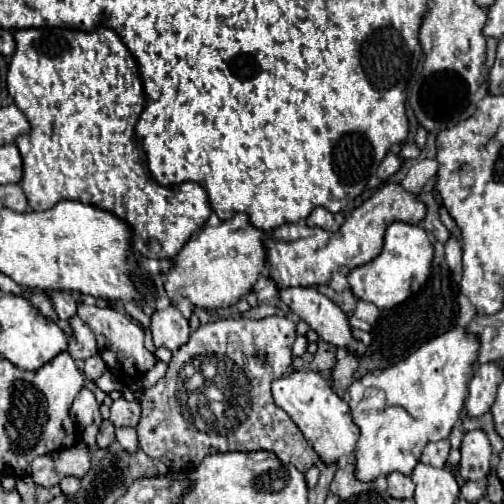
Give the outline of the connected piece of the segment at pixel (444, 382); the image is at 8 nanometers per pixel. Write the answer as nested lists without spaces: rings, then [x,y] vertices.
[[[453,326],[395,366],[365,374],[345,390],[343,398],[353,412],[353,422],[361,430],[355,448],[355,476],[361,482],[373,482],[389,472],[411,476],[423,446],[429,440],[443,440],[449,436],[453,424],[461,416],[465,390],[475,374],[477,354],[479,338],[469,334],[463,326]]]

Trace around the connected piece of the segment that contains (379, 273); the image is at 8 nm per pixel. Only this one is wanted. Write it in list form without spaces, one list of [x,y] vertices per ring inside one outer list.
[[[393,222],[385,232],[385,244],[377,258],[371,262],[357,266],[349,272],[349,284],[353,294],[359,300],[373,302],[381,310],[393,308],[393,304],[401,304],[418,292],[429,278],[433,260],[433,244],[429,240],[429,232],[419,224]]]

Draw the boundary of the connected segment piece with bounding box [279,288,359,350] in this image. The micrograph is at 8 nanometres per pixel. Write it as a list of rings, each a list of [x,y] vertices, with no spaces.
[[[279,288],[279,298],[325,342],[337,348],[359,348],[359,342],[351,336],[351,326],[347,322],[345,312],[327,296],[317,292],[317,288]]]

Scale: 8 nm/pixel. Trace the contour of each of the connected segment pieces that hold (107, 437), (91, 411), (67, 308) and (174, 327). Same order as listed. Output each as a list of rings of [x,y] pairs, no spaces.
[[[103,420],[99,426],[99,434],[97,434],[97,444],[99,448],[107,448],[115,442],[115,426],[109,420]]]
[[[83,388],[83,390],[77,394],[77,398],[75,398],[73,406],[71,406],[71,416],[73,416],[75,424],[77,424],[79,428],[85,428],[85,426],[93,424],[97,412],[99,412],[99,404],[97,404],[93,392],[91,392],[89,388]]]
[[[47,290],[47,296],[51,298],[57,314],[63,318],[63,320],[69,320],[69,316],[73,316],[77,312],[77,304],[75,300],[71,298],[69,292],[61,292],[61,290]]]
[[[171,304],[167,308],[155,310],[151,316],[151,332],[157,348],[177,350],[189,338],[189,322]]]

